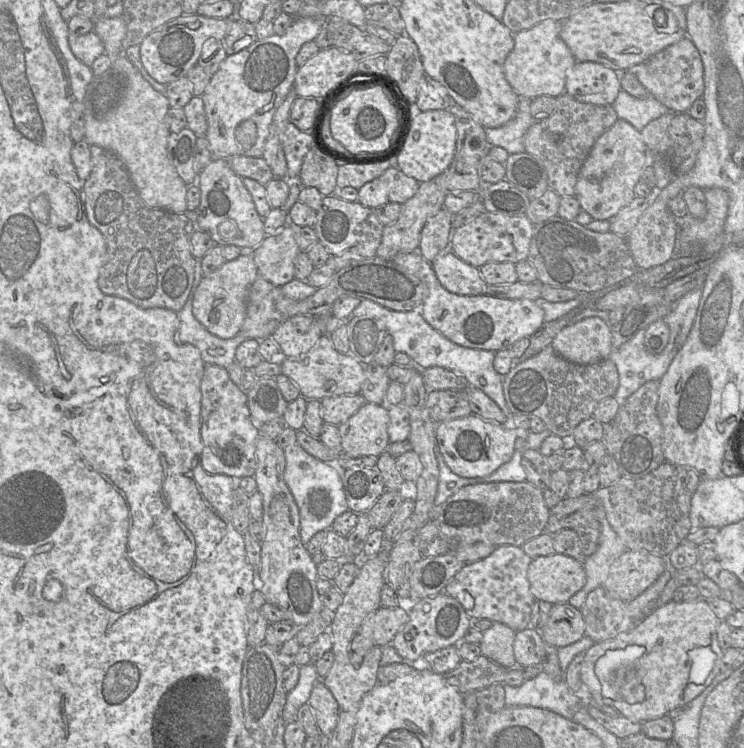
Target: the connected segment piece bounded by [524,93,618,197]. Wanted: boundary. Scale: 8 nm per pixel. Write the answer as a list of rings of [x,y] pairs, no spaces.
[[[563,93],[557,97],[556,108],[547,118],[534,123],[528,128],[524,136],[525,152],[537,158],[547,173],[548,188],[560,197],[575,196],[575,184],[578,173],[597,139],[618,120],[618,116],[611,105],[594,105],[582,103]]]

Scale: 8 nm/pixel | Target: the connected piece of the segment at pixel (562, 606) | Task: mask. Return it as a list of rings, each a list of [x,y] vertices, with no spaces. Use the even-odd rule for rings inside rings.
[[[568,602],[554,604],[540,634],[545,643],[555,648],[577,642],[585,635],[585,621],[581,610]]]

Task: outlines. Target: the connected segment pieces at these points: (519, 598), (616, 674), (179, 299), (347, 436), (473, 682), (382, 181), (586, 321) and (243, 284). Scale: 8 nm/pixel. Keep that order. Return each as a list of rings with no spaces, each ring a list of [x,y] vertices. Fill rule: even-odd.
[[[513,545],[497,546],[486,558],[465,564],[447,583],[444,593],[459,601],[470,618],[500,622],[509,626],[515,632],[524,630],[530,626],[530,615],[535,601],[530,592],[530,584],[527,579],[527,570],[531,561],[532,558],[523,551],[522,547]]]
[[[707,600],[670,602],[655,607],[634,627],[615,638],[594,643],[586,652],[581,667],[584,688],[599,704],[617,708],[633,722],[643,723],[667,715],[677,706],[695,699],[721,671],[725,651],[717,638],[720,620],[710,609]]]
[[[97,145],[90,146],[91,173],[84,181],[84,207],[88,221],[104,236],[106,263],[98,277],[100,290],[124,298],[145,308],[164,308],[179,312],[191,290],[196,258],[191,252],[191,237],[197,229],[184,213],[172,213],[148,206],[140,198],[124,163],[113,153]]]
[[[365,402],[345,423],[338,426],[343,452],[354,456],[379,456],[390,444],[390,416],[386,404]]]
[[[481,654],[472,661],[461,660],[454,670],[444,673],[443,677],[463,694],[477,692],[495,683],[504,683],[506,671]]]
[[[392,165],[379,177],[358,189],[358,202],[365,207],[378,208],[387,203],[403,204],[418,190],[420,183]]]
[[[591,316],[565,326],[551,346],[562,358],[577,364],[593,364],[608,359],[612,350],[611,325]]]
[[[251,254],[226,261],[218,270],[203,277],[192,302],[194,317],[212,334],[229,339],[240,333],[246,317],[249,290],[259,276]]]

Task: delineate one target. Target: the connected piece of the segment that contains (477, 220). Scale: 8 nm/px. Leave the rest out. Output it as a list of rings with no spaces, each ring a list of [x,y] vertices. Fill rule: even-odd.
[[[485,211],[466,224],[452,229],[449,250],[464,262],[478,269],[489,262],[516,264],[527,259],[533,226],[526,214],[506,216]]]

